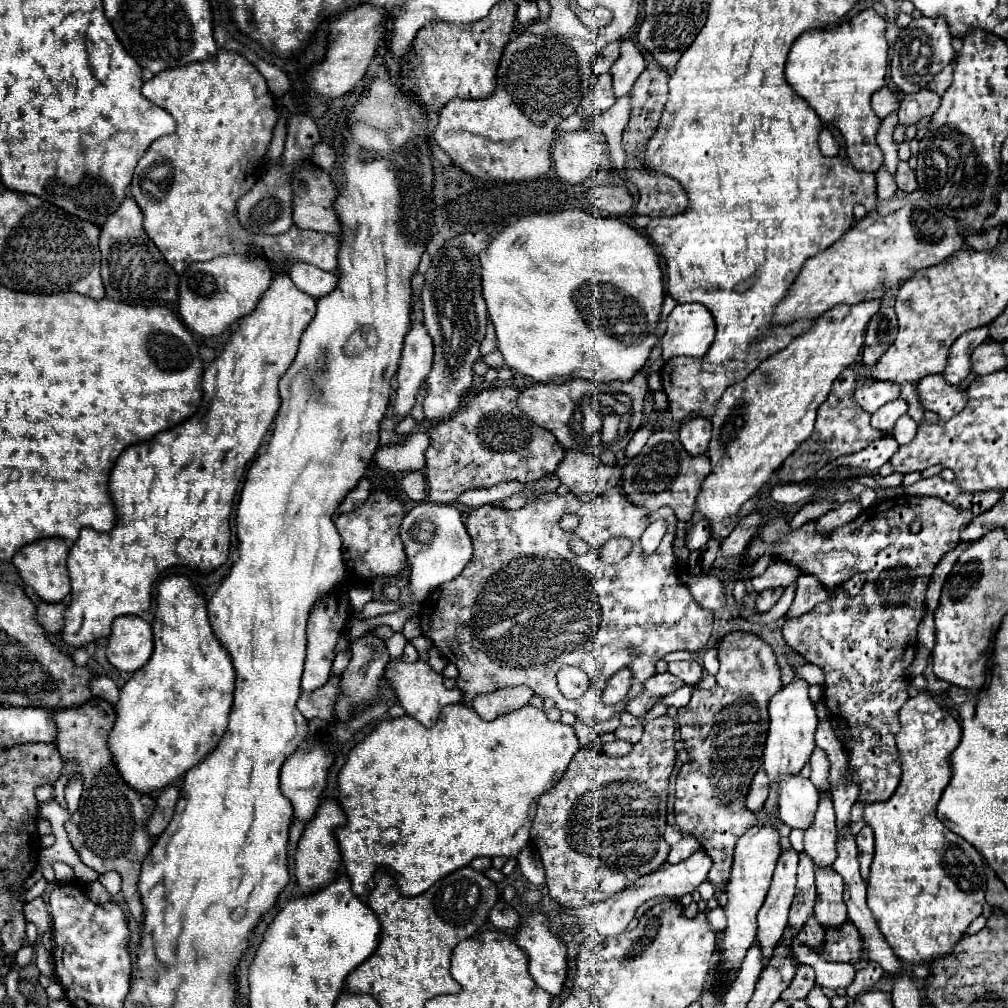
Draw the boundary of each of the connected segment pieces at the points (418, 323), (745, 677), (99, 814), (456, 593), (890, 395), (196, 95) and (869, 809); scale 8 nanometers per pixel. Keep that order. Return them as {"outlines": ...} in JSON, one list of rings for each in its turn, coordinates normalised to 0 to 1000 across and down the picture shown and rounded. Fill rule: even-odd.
{"outlines":[[[[409,317],[409,325],[401,335],[399,357],[395,367],[395,385],[389,395],[389,409],[403,413],[413,401],[413,389],[417,379],[429,365],[431,343],[419,317]]],[[[724,627],[712,639],[714,667],[710,669],[710,681],[706,685],[690,685],[687,687],[687,694],[683,700],[673,704],[675,732],[679,736],[679,744],[683,746],[683,756],[677,758],[671,772],[671,796],[669,810],[671,817],[677,825],[692,831],[696,843],[706,851],[706,861],[702,865],[702,875],[708,877],[710,883],[720,883],[720,873],[724,869],[724,853],[732,831],[750,817],[750,808],[744,806],[738,798],[740,786],[744,782],[744,774],[752,766],[756,758],[760,726],[762,726],[762,696],[776,681],[774,663],[770,661],[770,651],[766,643],[748,629],[742,627]]],[[[91,692],[77,702],[56,704],[54,708],[58,718],[58,732],[56,742],[63,752],[63,764],[60,772],[54,776],[56,796],[63,800],[63,780],[67,778],[69,770],[79,766],[83,770],[83,786],[79,792],[79,800],[73,808],[69,808],[65,815],[67,831],[77,845],[79,853],[95,863],[97,867],[103,865],[117,865],[121,869],[121,887],[131,905],[131,909],[141,915],[141,895],[137,889],[137,869],[139,859],[145,847],[151,841],[151,831],[145,827],[145,815],[151,810],[155,794],[147,788],[137,788],[131,784],[117,768],[113,754],[107,744],[107,728],[113,720],[113,700],[105,694]]],[[[615,482],[593,490],[583,500],[577,500],[569,490],[538,490],[516,506],[500,506],[488,502],[476,502],[468,506],[462,516],[464,530],[470,538],[466,560],[454,573],[437,579],[431,587],[427,587],[417,603],[419,627],[438,647],[438,653],[442,657],[448,657],[456,667],[452,681],[460,687],[460,698],[466,698],[474,688],[490,687],[500,681],[522,679],[530,685],[532,690],[550,694],[552,702],[563,704],[579,714],[595,716],[607,712],[619,702],[623,694],[631,692],[637,687],[637,679],[651,667],[651,655],[671,645],[696,645],[706,629],[708,609],[704,605],[698,605],[688,593],[685,593],[685,585],[675,575],[671,552],[667,548],[671,518],[673,516],[665,504],[655,504],[647,512],[641,512],[639,504],[627,502],[621,496],[621,492],[615,488]],[[563,508],[575,512],[575,520],[567,528],[560,528],[556,524],[556,514]],[[655,514],[663,518],[663,528],[659,530],[651,548],[647,548],[645,552],[635,550],[633,538],[637,528]],[[567,532],[577,534],[589,548],[595,548],[603,534],[621,532],[629,538],[629,546],[615,560],[603,562],[593,552],[587,554],[567,550],[563,546]],[[625,643],[631,645],[633,651],[627,651]],[[560,661],[577,663],[585,675],[583,685],[571,694],[560,692],[554,685],[552,669]],[[617,663],[627,665],[627,681],[617,698],[599,700],[599,679]]],[[[861,377],[855,383],[849,383],[847,387],[849,399],[863,411],[867,411],[873,403],[881,401],[883,397],[893,395],[893,381],[883,381],[883,379],[867,379]]],[[[216,50],[216,54],[210,60],[159,71],[151,79],[143,81],[141,93],[149,101],[153,101],[155,105],[163,105],[163,109],[171,113],[171,117],[175,119],[175,131],[157,137],[141,155],[133,169],[129,194],[133,194],[135,202],[141,206],[145,232],[177,272],[181,272],[192,260],[210,258],[212,254],[222,252],[244,250],[256,252],[268,260],[304,260],[327,270],[335,266],[333,256],[337,248],[337,238],[333,234],[298,228],[296,224],[290,224],[286,230],[276,234],[250,232],[240,226],[234,214],[236,198],[254,183],[254,169],[262,161],[262,155],[270,139],[270,129],[276,119],[272,97],[268,95],[264,79],[254,69],[254,65],[250,65],[242,56],[234,52]]],[[[915,683],[909,692],[903,692],[895,700],[893,720],[889,728],[891,754],[895,758],[893,780],[881,796],[869,796],[857,802],[857,813],[867,823],[869,831],[869,847],[861,869],[861,901],[893,952],[899,956],[921,956],[940,948],[946,937],[958,927],[960,919],[974,907],[978,897],[976,853],[964,837],[942,823],[938,825],[938,819],[929,812],[929,798],[942,776],[942,748],[952,736],[952,718],[927,696],[919,683]]]]}

